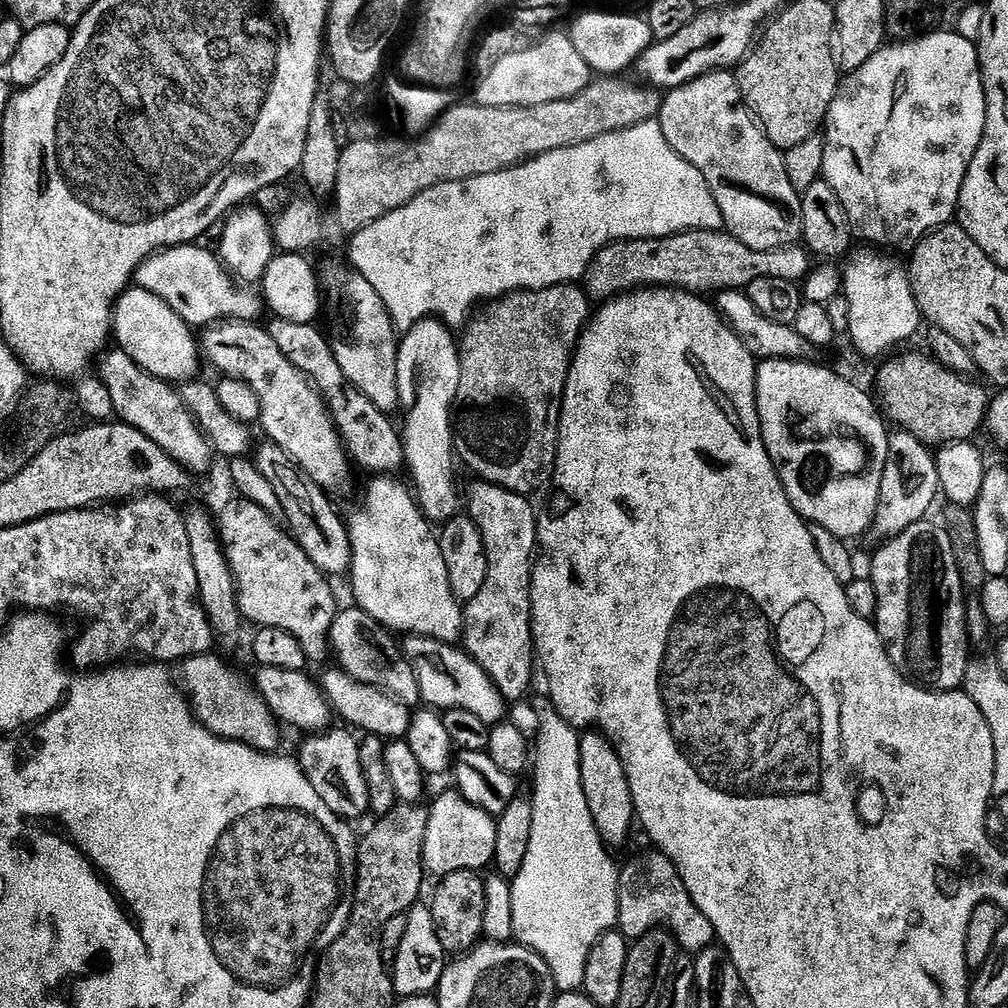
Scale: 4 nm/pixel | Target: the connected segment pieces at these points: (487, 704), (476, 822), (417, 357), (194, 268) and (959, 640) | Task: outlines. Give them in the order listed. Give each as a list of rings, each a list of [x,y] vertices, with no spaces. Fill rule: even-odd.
[[[408,634],[403,637],[403,655],[414,662],[417,682],[420,684],[420,694],[425,701],[429,700],[436,710],[461,708],[470,710],[482,718],[489,726],[499,724],[505,719],[504,707],[506,701],[497,690],[496,684],[473,662],[471,656],[463,647],[453,646],[442,640],[432,640],[428,636]]]
[[[456,790],[444,792],[428,808],[428,825],[424,843],[424,866],[433,877],[454,874],[454,870],[484,870],[495,861],[496,820],[464,799]]]
[[[439,319],[420,320],[407,329],[396,354],[399,407],[401,413],[404,412],[400,433],[405,465],[412,474],[421,512],[434,524],[449,522],[460,510],[456,486],[454,405],[461,385],[462,358],[449,332]]]
[[[195,243],[162,248],[146,257],[134,273],[135,287],[146,290],[170,305],[189,326],[207,326],[232,317],[248,318],[256,308],[252,296],[242,296],[230,286],[230,276],[217,257]]]
[[[925,518],[910,526],[906,530],[902,530],[897,536],[885,539],[881,548],[877,550],[876,557],[872,560],[872,573],[870,579],[874,590],[878,594],[878,610],[874,617],[876,626],[876,634],[882,638],[884,648],[888,651],[888,657],[892,660],[892,665],[909,680],[937,692],[955,692],[961,687],[966,678],[966,670],[970,663],[968,657],[968,648],[970,649],[970,641],[968,639],[968,631],[966,630],[966,585],[963,576],[958,570],[958,562],[954,558],[954,546],[950,546],[950,538],[946,534],[946,530],[939,523],[931,524],[931,519]]]

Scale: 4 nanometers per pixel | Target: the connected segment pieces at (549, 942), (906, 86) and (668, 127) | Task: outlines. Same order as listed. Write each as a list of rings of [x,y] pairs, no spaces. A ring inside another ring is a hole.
[[[548,706],[540,716],[540,742],[534,748],[534,768],[536,764],[536,789],[530,792],[532,809],[534,810],[534,830],[530,833],[530,850],[526,850],[526,862],[522,862],[522,870],[511,881],[512,905],[514,906],[514,930],[513,937],[524,947],[537,952],[550,966],[550,974],[554,978],[557,989],[561,993],[580,992],[584,987],[586,978],[586,958],[590,958],[590,950],[601,938],[617,927],[620,918],[620,878],[618,875],[618,864],[612,861],[612,856],[607,852],[606,841],[596,829],[594,818],[590,814],[590,806],[586,802],[586,794],[582,790],[582,774],[580,773],[580,738],[581,733],[573,725],[568,724],[556,709]]]
[[[933,30],[926,36],[920,36],[917,40],[907,40],[905,42],[892,42],[883,48],[879,48],[856,72],[847,73],[840,81],[840,89],[836,92],[834,102],[828,111],[826,127],[823,129],[824,149],[826,158],[824,159],[823,180],[838,194],[838,202],[846,210],[846,218],[850,218],[850,226],[857,237],[860,236],[865,245],[875,246],[881,250],[894,250],[911,253],[916,245],[920,244],[925,236],[930,232],[935,232],[938,228],[943,228],[945,224],[953,223],[960,206],[960,191],[962,182],[968,173],[970,162],[978,150],[978,146],[984,137],[984,127],[988,117],[988,103],[984,93],[984,74],[980,71],[980,54],[975,43],[960,37],[955,30],[940,32]]]
[[[731,71],[707,72],[681,88],[673,88],[663,97],[658,123],[666,142],[686,162],[690,162],[706,178],[718,202],[724,228],[754,250],[770,250],[782,244],[794,244],[802,236],[801,193],[786,178],[784,152],[766,138],[763,128],[740,99],[740,88]]]

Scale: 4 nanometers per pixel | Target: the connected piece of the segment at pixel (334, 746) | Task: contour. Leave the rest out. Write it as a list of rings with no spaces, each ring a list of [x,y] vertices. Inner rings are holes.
[[[329,727],[319,734],[312,734],[300,748],[298,763],[306,774],[310,786],[314,786],[318,798],[334,810],[334,814],[345,821],[353,822],[359,818],[363,812],[369,811],[368,787],[366,786],[364,771],[360,762],[361,741],[355,740],[353,733],[347,727]]]

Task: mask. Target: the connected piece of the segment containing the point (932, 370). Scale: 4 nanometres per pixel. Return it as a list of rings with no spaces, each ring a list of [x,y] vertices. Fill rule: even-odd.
[[[921,350],[921,352],[904,352],[901,356],[894,356],[896,354],[889,355],[887,359],[883,361],[884,365],[880,368],[880,374],[876,378],[877,384],[880,386],[880,396],[879,399],[882,401],[884,399],[883,407],[886,409],[888,407],[887,415],[897,420],[898,424],[907,432],[912,433],[914,436],[917,436],[919,440],[923,441],[924,444],[928,446],[943,446],[945,444],[959,444],[961,442],[968,442],[973,439],[972,435],[979,430],[980,427],[985,427],[986,421],[988,419],[988,405],[990,403],[990,392],[987,392],[978,381],[972,380],[976,378],[969,378],[967,375],[955,372],[950,370],[946,366],[942,366],[937,362],[936,357],[929,354],[927,351]]]

